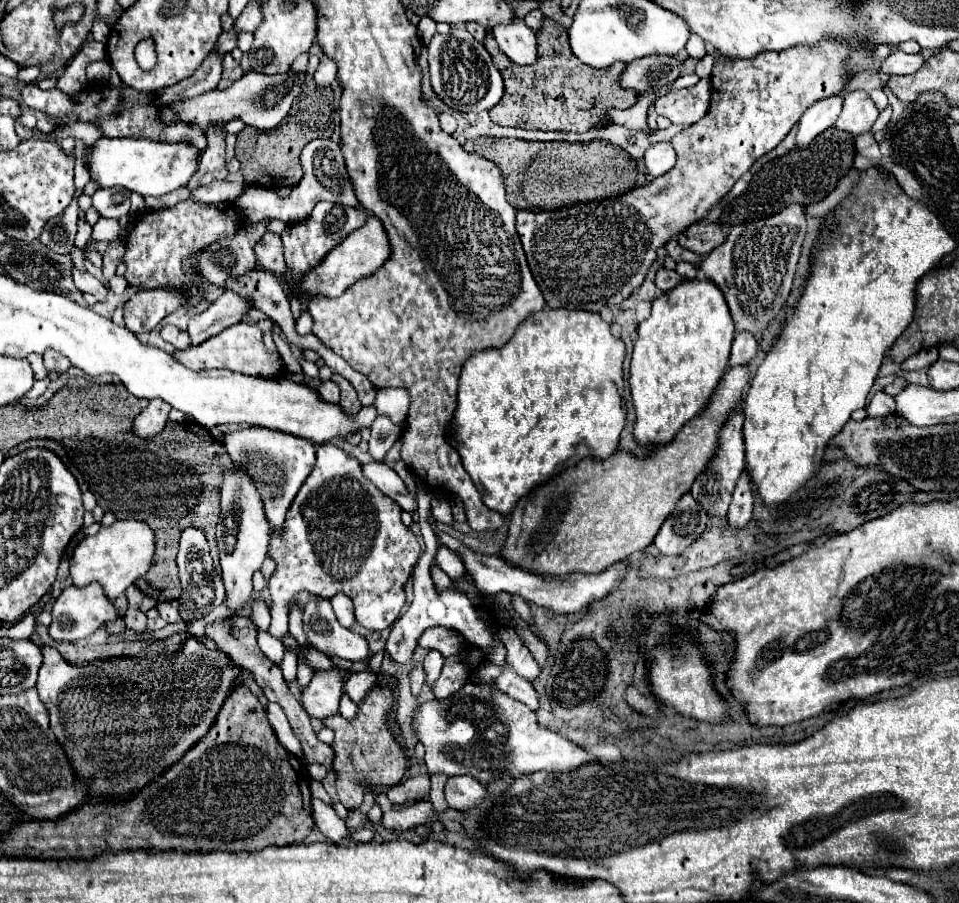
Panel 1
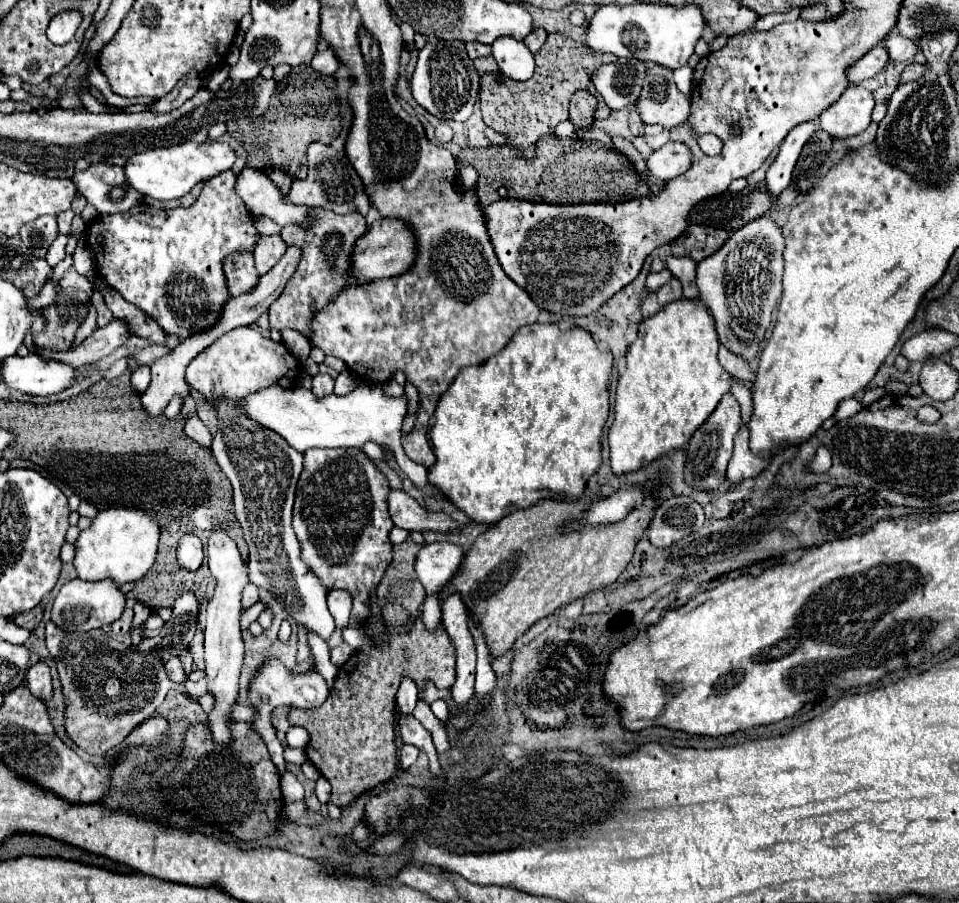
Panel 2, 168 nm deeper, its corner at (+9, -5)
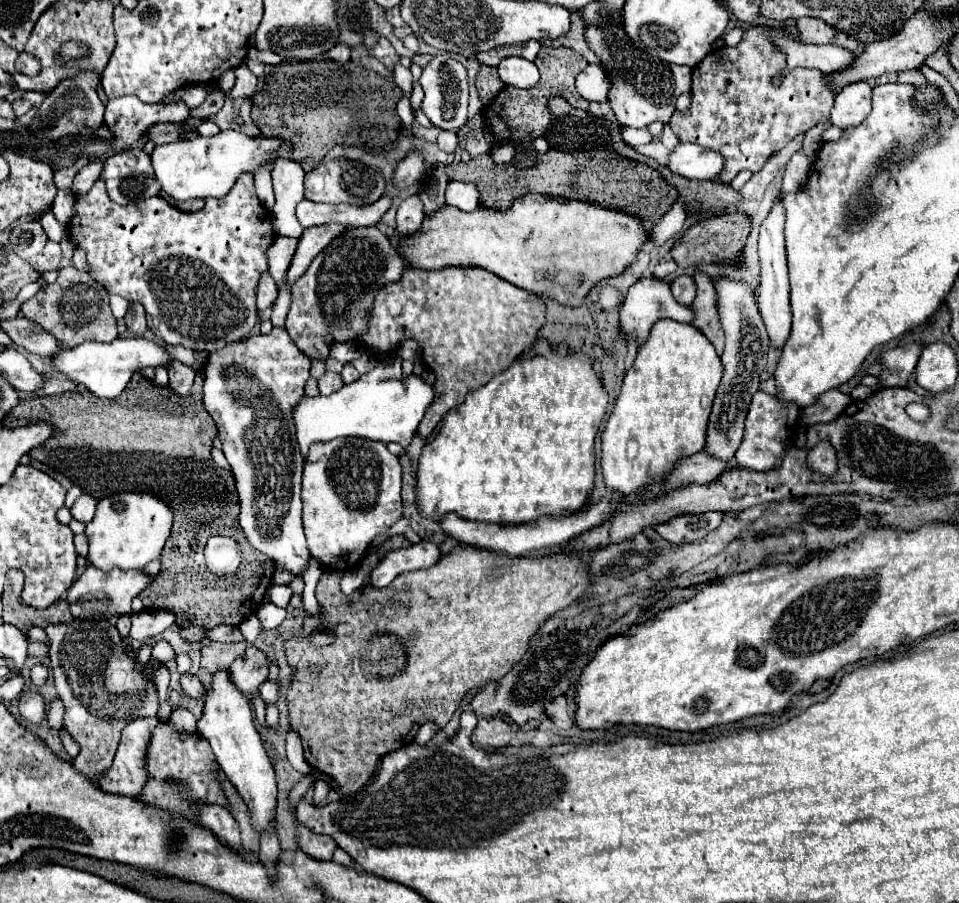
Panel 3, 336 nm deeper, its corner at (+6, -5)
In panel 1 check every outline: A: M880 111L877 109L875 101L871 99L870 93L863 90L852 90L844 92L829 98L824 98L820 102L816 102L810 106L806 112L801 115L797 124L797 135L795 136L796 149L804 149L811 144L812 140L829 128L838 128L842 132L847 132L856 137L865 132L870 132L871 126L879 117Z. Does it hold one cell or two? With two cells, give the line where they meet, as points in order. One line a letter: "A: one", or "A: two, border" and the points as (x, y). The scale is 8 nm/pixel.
A: two, border (842, 95), (840, 111), (834, 121), (834, 126)

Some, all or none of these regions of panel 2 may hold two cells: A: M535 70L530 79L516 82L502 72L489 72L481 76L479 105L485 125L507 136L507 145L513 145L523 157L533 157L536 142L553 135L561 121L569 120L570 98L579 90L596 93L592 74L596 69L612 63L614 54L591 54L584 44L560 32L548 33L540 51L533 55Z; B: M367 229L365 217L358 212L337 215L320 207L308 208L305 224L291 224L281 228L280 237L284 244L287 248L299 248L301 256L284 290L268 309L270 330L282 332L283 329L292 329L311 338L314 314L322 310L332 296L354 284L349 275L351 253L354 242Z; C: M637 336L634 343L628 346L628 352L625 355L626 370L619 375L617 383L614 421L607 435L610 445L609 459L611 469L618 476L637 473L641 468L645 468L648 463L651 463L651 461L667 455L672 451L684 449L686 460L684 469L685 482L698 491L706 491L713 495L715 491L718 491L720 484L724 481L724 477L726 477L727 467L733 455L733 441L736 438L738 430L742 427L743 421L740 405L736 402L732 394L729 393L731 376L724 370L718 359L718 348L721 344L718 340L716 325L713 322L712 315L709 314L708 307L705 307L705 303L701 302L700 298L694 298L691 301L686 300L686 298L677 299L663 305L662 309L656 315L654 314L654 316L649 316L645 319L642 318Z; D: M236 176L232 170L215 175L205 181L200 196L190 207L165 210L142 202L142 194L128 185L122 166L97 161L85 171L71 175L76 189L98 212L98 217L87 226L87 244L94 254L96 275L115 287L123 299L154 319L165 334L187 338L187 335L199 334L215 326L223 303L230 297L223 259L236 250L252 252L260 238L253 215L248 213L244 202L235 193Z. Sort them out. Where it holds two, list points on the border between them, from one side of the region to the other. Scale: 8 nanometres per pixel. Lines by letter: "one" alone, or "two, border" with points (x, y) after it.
A: one
B: one
C: two, border (728, 392), (719, 399), (713, 410), (693, 432), (684, 448)
D: two, border (141, 201), (126, 210), (112, 214), (100, 214), (98, 216)

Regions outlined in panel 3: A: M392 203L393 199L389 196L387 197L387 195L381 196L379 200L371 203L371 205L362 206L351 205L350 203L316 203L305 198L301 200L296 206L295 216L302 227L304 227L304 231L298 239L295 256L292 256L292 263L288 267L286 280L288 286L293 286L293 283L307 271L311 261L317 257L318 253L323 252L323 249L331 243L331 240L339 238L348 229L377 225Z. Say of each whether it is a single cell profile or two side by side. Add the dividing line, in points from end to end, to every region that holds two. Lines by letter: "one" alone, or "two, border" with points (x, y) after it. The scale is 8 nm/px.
A: two, border (352, 227), (341, 222), (327, 222), (324, 225), (304, 228)

